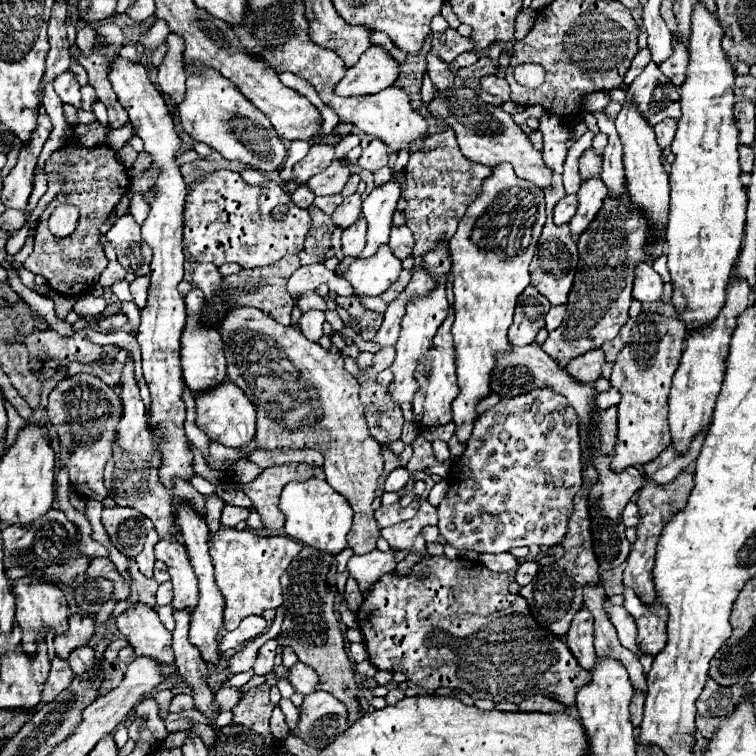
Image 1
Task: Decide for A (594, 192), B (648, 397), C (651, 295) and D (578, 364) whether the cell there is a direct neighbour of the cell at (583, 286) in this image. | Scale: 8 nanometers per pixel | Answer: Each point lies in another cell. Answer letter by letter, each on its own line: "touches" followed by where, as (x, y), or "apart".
A: touches (593, 219)
B: touches (623, 326)
C: touches (633, 277)
D: touches (580, 355)

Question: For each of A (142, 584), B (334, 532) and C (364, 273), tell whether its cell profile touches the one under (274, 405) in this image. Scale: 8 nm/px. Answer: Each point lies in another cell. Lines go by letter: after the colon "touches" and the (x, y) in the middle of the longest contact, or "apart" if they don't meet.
A: apart
B: touches (347, 503)
C: apart

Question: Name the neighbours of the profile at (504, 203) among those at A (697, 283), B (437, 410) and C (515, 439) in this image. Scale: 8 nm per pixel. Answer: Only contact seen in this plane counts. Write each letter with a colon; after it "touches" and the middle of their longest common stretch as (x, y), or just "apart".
A: apart
B: touches (455, 364)
C: touches (471, 432)

